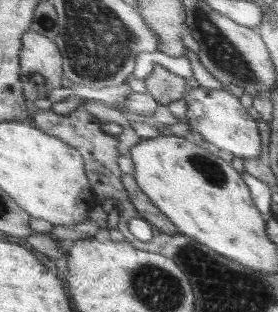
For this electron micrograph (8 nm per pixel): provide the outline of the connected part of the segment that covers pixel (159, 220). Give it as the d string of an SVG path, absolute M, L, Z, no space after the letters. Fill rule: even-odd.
M121 174L124 190L127 192L130 202L140 217L147 220L159 230L166 234L179 234L180 229L141 191L135 178L130 174Z

